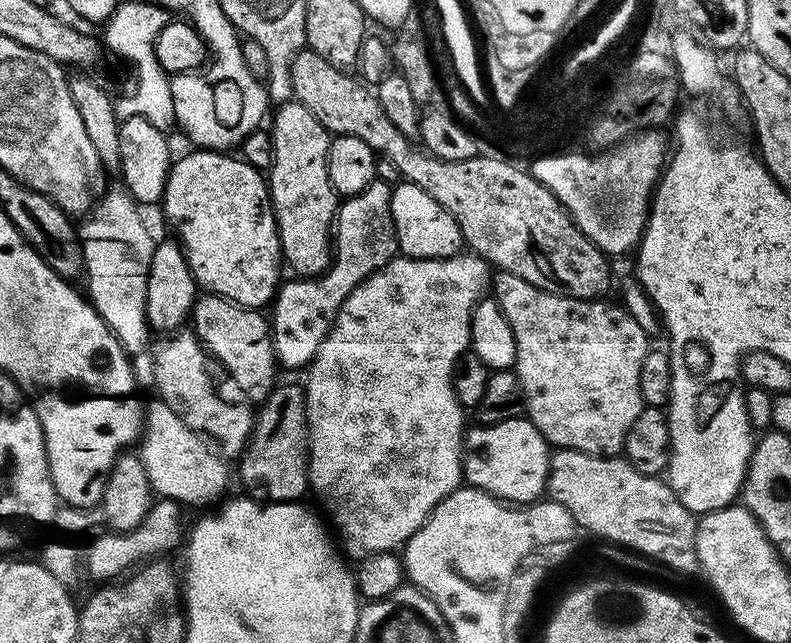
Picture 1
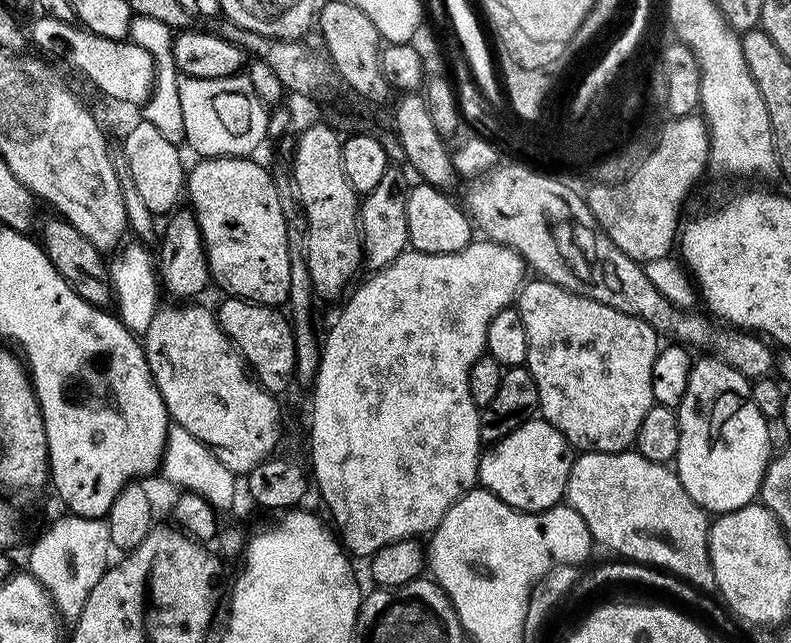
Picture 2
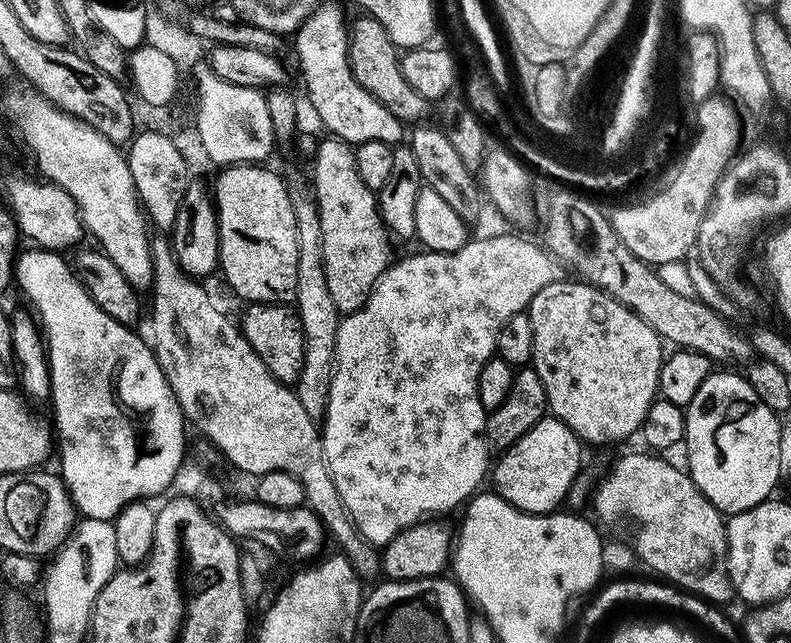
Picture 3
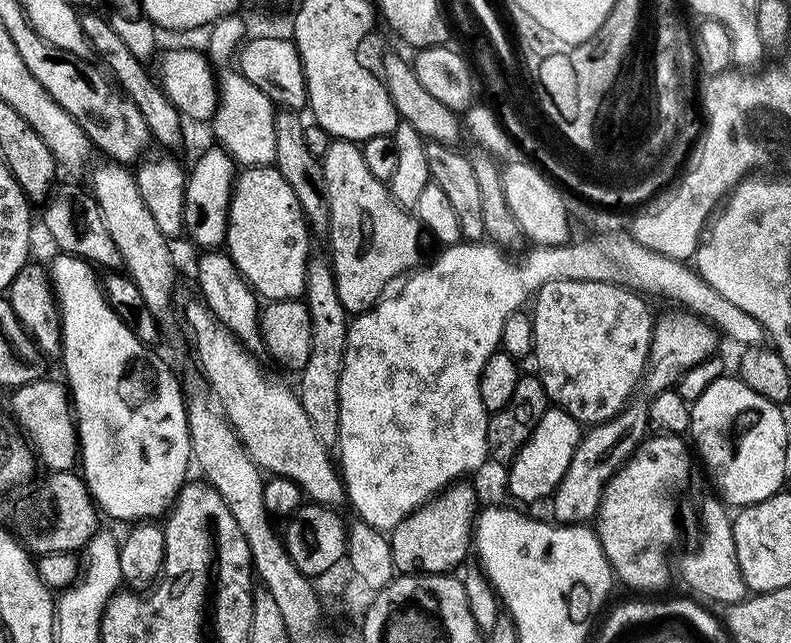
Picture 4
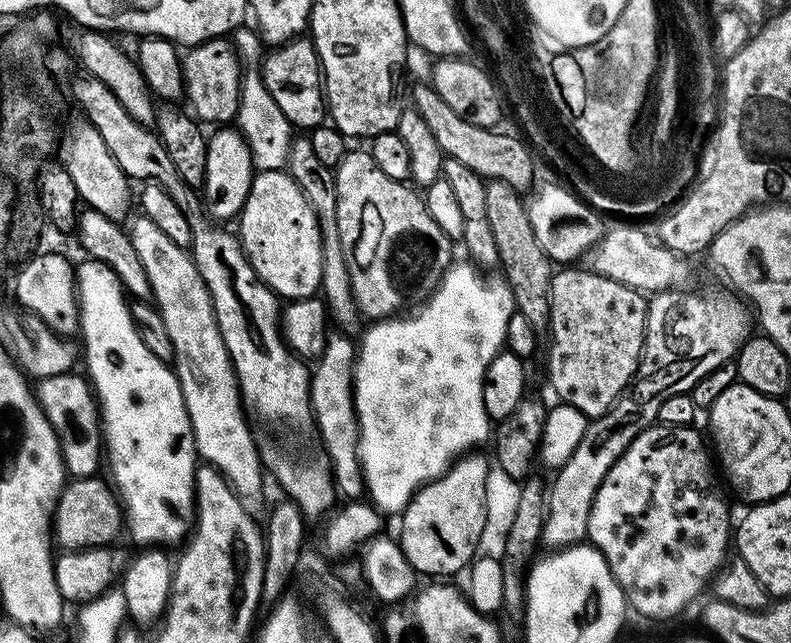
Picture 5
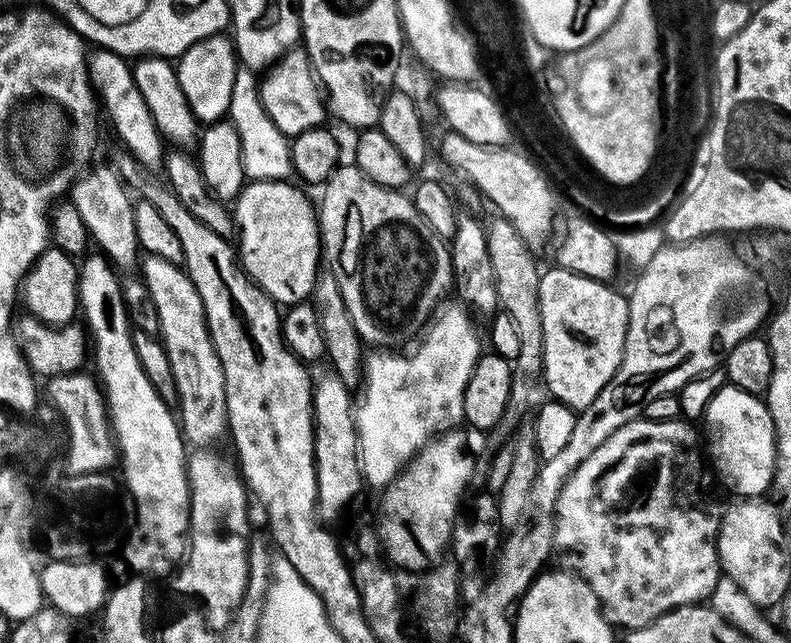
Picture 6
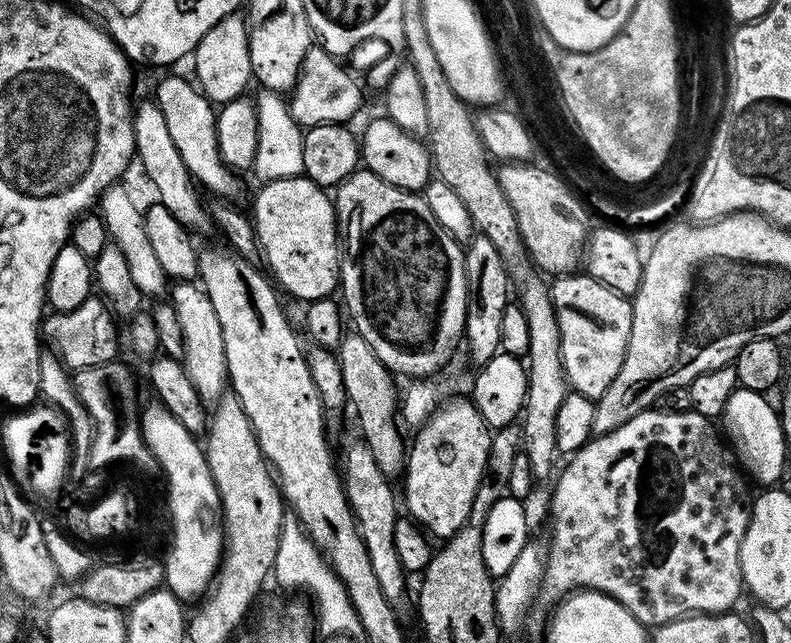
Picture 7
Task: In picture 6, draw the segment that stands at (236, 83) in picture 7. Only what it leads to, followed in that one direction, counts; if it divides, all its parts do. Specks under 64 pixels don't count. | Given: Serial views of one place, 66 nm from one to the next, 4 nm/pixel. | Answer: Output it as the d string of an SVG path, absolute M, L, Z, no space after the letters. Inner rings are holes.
M216 33L215 36L208 36L188 47L180 57L176 69L183 93L186 94L188 105L197 121L204 124L215 123L227 115L240 72L235 45L227 35Z

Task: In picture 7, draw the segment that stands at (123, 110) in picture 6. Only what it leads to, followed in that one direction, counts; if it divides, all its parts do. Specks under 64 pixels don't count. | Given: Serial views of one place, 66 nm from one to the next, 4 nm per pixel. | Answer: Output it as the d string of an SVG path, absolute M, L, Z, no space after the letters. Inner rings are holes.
M151 99L142 101L137 108L135 105L132 129L136 143L135 159L138 164L140 160L145 174L152 179L152 184L160 195L157 196L159 203L164 204L166 210L170 210L170 214L174 214L174 218L178 218L178 222L193 233L204 232L210 228L210 217L205 201L200 201L201 193L188 173L187 166L182 162L182 154L178 154L178 146L174 146L174 140L166 130L166 122L160 107Z

